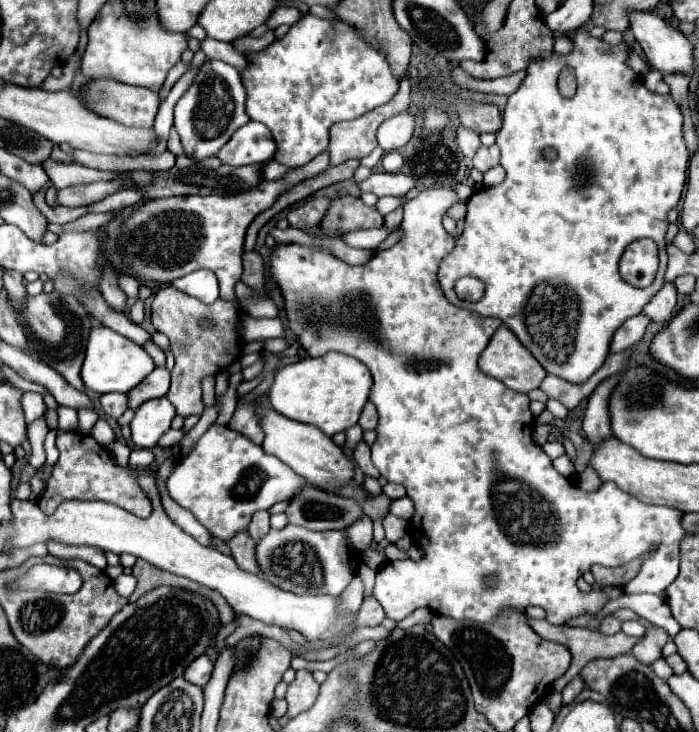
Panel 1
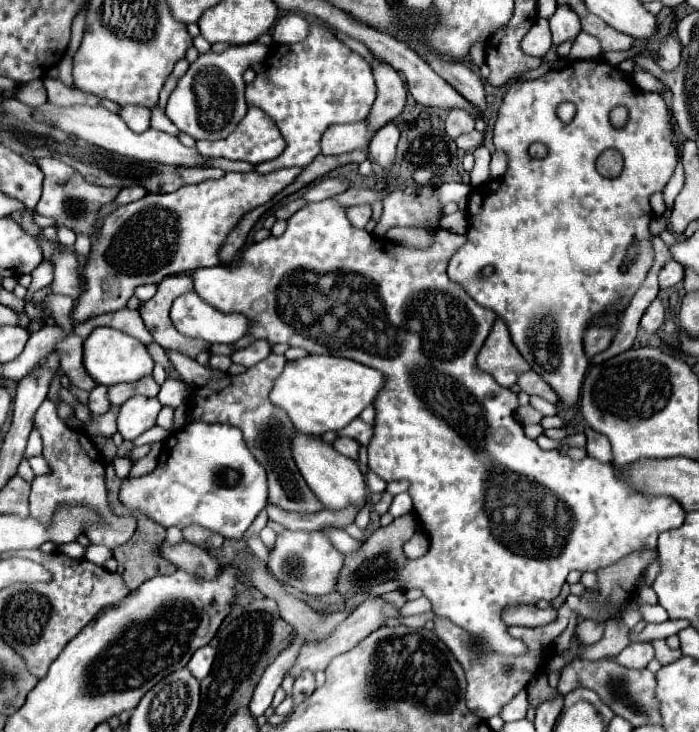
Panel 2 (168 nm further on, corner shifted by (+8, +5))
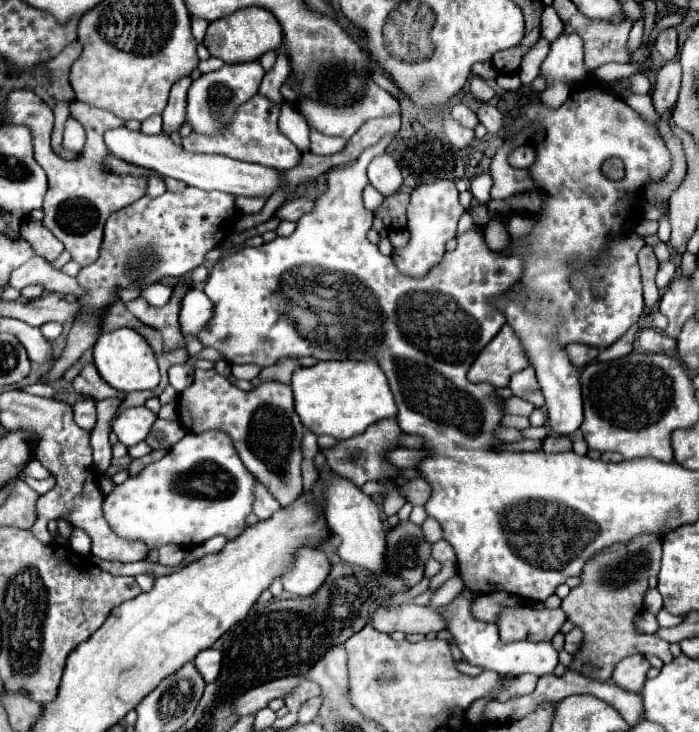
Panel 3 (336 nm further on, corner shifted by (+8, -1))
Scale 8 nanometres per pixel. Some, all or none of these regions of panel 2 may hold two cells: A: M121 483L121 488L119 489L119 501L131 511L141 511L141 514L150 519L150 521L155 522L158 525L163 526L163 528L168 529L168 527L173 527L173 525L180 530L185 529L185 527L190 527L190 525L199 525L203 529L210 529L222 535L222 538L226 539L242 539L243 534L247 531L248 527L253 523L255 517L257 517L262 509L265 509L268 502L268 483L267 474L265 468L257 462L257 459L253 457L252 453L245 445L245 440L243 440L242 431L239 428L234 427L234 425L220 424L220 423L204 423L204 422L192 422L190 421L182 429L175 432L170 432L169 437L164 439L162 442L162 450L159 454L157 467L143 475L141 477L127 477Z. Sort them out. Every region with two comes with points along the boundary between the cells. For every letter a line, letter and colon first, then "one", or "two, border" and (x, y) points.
A: one

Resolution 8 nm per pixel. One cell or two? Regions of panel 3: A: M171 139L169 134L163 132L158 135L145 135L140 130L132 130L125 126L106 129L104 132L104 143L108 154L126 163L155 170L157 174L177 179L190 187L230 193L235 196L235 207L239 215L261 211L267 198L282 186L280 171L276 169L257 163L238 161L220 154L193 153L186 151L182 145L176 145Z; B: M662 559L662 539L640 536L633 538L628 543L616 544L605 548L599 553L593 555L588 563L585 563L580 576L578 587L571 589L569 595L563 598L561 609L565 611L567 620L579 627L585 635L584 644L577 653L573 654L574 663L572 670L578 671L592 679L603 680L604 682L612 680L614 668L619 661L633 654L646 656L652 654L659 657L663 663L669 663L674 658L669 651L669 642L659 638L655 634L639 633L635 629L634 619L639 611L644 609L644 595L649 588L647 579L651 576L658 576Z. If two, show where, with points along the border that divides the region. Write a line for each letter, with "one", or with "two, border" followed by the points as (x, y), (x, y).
A: two, border (235, 197), (237, 195), (263, 195), (266, 198)
B: one

